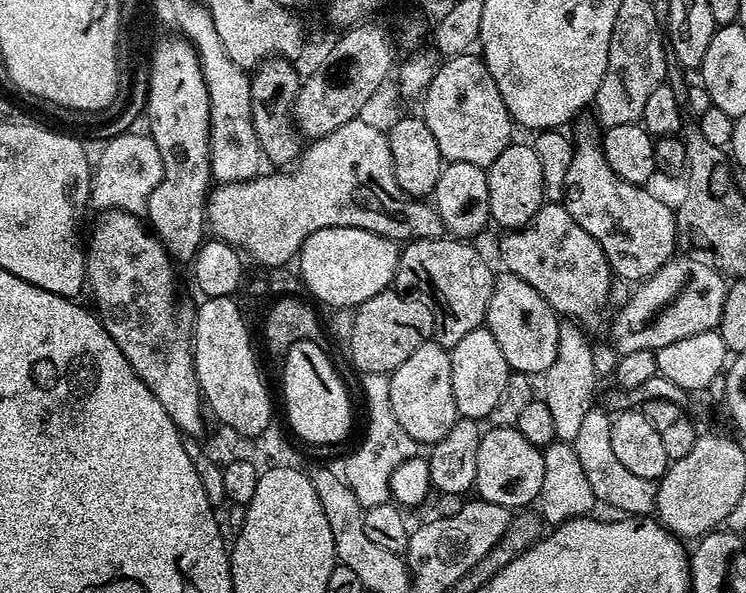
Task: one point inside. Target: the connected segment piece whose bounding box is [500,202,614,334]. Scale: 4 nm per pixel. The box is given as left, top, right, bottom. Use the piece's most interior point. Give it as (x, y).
(553, 253)

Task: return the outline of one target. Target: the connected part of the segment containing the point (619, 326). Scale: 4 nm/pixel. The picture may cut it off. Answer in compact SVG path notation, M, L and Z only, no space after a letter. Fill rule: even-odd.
M681 254L673 255L672 259L667 260L661 266L659 270L654 273L653 276L649 276L647 280L637 283L636 288L632 292L632 297L621 306L616 312L616 317L611 317L610 328L612 324L612 344L617 348L617 353L620 356L625 356L626 354L634 354L634 350L650 350L655 352L656 349L662 346L670 346L670 342L679 342L682 338L690 338L690 334L702 334L703 332L710 332L720 327L720 319L724 313L724 303L726 302L726 294L728 293L728 284L726 283L725 277L721 275L719 271L711 264L712 268L708 264L703 264L700 260L691 260L688 256L680 256Z

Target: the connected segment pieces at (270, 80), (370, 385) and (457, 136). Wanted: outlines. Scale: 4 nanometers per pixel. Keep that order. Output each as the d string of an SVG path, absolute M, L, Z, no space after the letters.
M288 58L265 60L251 73L252 81L252 121L258 134L263 159L272 166L292 166L302 155L301 133L296 127L294 109L296 96L300 92L302 76L296 73L293 61Z
M365 373L362 390L366 396L368 428L362 444L347 458L342 475L355 492L358 502L364 508L387 503L391 499L390 483L395 472L404 462L414 457L418 451L416 440L398 423L390 401L389 375L385 373Z
M461 54L447 57L437 67L428 91L422 97L422 119L438 142L438 150L448 162L470 162L487 169L513 143L514 121L498 94L494 78L479 55Z

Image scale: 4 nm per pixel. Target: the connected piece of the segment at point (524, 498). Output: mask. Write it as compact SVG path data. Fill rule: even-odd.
M489 427L481 435L478 446L478 474L475 495L494 506L509 510L524 510L540 499L543 480L544 453L535 448L517 428Z

